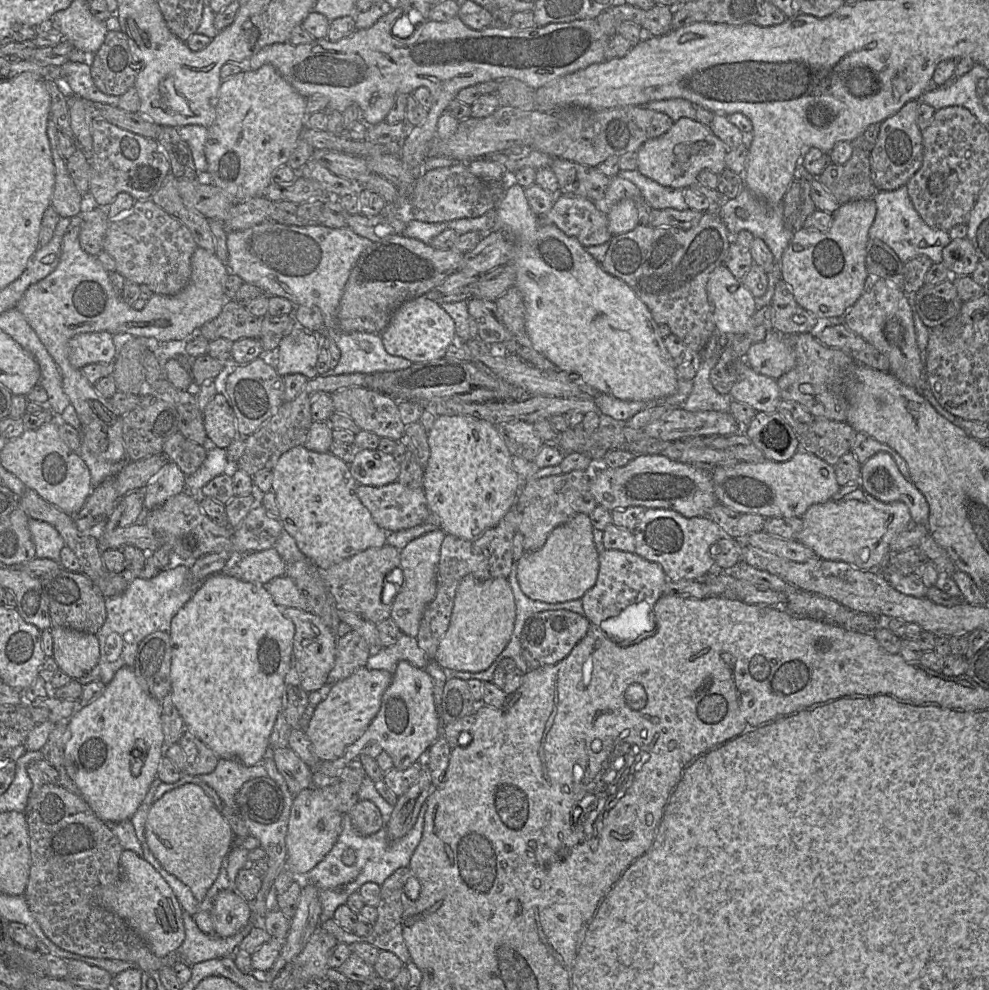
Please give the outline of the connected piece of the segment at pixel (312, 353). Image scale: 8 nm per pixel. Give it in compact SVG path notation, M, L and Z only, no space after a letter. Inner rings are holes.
M295 327L284 336L271 358L277 373L282 377L299 373L309 380L317 377L316 364L323 345L322 336L301 327Z

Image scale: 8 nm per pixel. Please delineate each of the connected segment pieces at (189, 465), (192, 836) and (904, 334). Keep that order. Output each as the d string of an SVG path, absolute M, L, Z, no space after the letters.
M180 431L171 435L163 445L163 454L175 462L188 476L202 465L207 456L207 447L188 440Z
M186 783L155 801L146 819L146 841L159 863L202 901L233 846L233 830L212 798L197 784Z
M868 274L861 296L843 315L841 322L884 354L890 363L888 372L903 384L919 391L920 386L926 383L923 353L917 346L912 309L907 293L901 287L877 275Z

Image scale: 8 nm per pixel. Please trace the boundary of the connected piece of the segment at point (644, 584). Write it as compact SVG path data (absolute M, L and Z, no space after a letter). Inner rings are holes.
M607 550L599 553L599 571L595 585L582 597L584 615L590 624L600 626L602 621L619 616L623 610L632 604L646 601L651 606L651 623L645 626L645 631L655 627L653 608L663 596L663 590L668 578L660 564L649 561L635 552Z

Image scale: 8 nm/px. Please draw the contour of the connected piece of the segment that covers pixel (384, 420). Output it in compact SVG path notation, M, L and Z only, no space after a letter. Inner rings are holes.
M364 387L341 389L331 397L335 411L352 418L361 430L396 442L405 440L399 401L394 398Z

